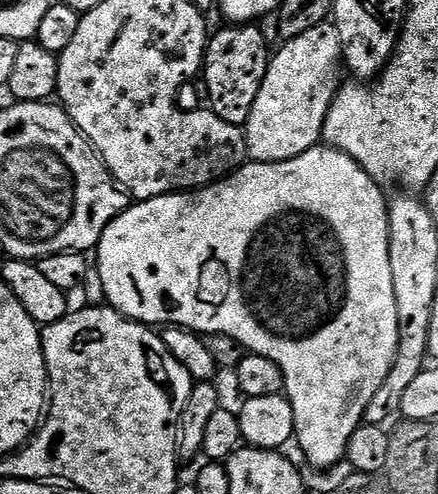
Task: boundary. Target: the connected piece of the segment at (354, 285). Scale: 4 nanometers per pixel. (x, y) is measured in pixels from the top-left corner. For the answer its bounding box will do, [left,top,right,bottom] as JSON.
[97,144,399,466]

